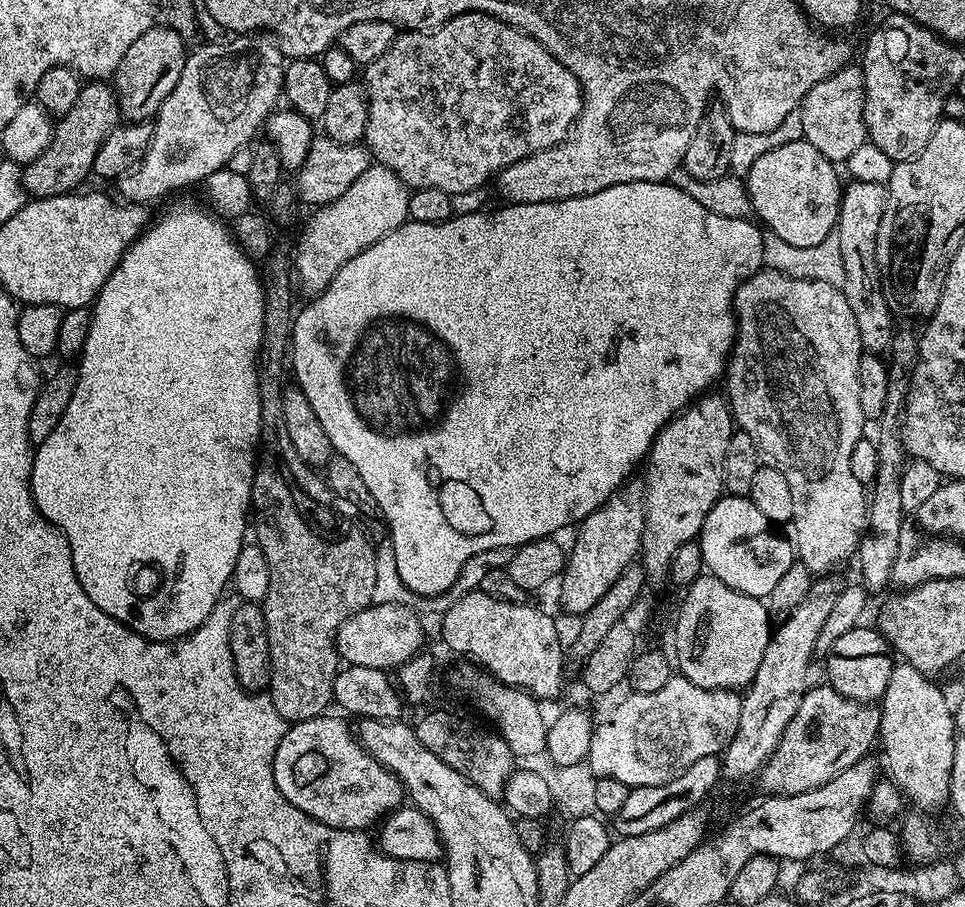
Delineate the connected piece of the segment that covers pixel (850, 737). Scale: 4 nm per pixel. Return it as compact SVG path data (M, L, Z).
M830 686L824 688L809 687L808 693L802 698L802 706L798 706L798 714L790 718L790 726L782 734L776 747L776 753L768 759L760 769L758 781L764 794L774 796L793 796L806 794L806 790L821 788L826 782L838 778L846 770L854 766L854 762L865 759L868 752L877 743L880 734L880 709L870 704L860 704L857 700L848 700L838 694Z

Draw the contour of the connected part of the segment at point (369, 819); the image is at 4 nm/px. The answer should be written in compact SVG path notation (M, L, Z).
M332 715L297 720L285 731L274 754L274 782L282 798L298 806L302 814L331 828L363 832L401 807L406 793L400 779L366 751L353 729L348 729L349 721Z

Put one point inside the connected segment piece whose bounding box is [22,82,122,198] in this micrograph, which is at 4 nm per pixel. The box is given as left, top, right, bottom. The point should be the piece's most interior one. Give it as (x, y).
(68, 160)

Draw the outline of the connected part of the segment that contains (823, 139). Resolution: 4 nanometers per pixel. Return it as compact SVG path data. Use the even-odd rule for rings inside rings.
M849 62L844 67L830 74L830 78L822 78L818 86L814 86L804 95L804 103L798 109L800 119L800 131L803 139L833 162L846 162L858 146L862 146L868 140L868 131L866 130L866 118L864 117L864 70L859 63Z

